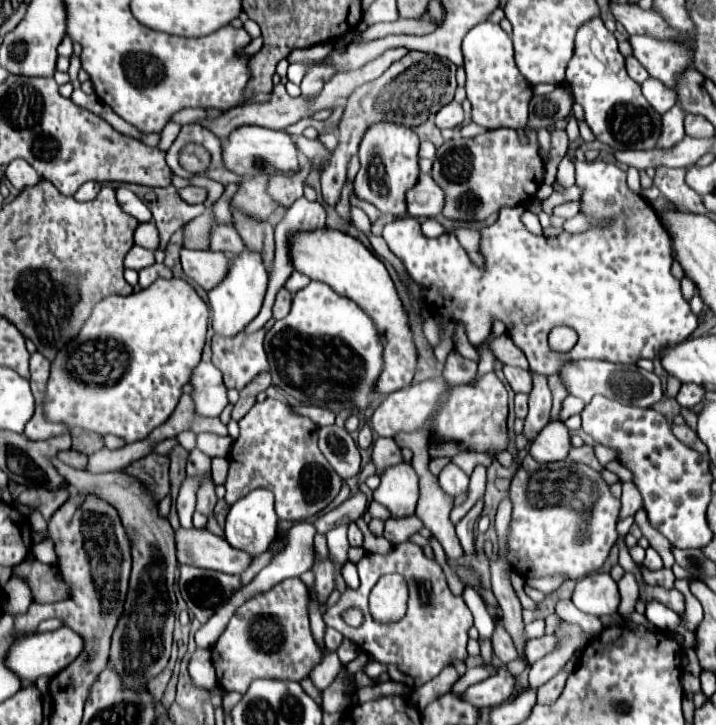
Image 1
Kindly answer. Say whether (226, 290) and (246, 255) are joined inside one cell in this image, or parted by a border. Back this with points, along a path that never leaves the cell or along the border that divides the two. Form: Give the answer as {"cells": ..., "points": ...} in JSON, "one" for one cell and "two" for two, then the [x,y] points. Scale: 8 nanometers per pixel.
{"cells":"one","points":[[241,276]]}

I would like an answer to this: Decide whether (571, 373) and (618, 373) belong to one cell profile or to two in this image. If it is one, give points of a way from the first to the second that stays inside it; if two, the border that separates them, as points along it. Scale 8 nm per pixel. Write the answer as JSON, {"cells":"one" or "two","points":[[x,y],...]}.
{"cells":"one","points":[[595,377]]}

